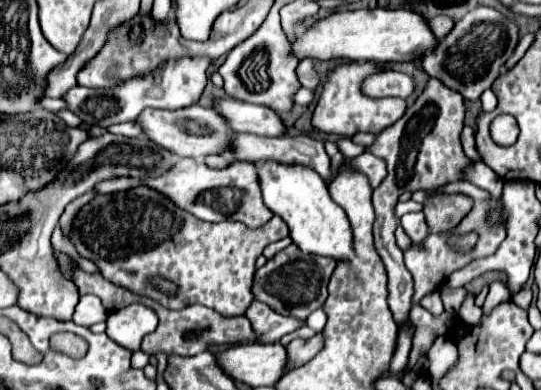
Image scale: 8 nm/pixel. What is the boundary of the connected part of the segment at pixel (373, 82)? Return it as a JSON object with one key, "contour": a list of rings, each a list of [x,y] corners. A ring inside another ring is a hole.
{"contour":[[[388,70],[388,72],[378,72],[364,82],[364,94],[372,98],[384,98],[384,96],[398,96],[408,100],[414,90],[416,90],[416,80],[410,74]]]}

